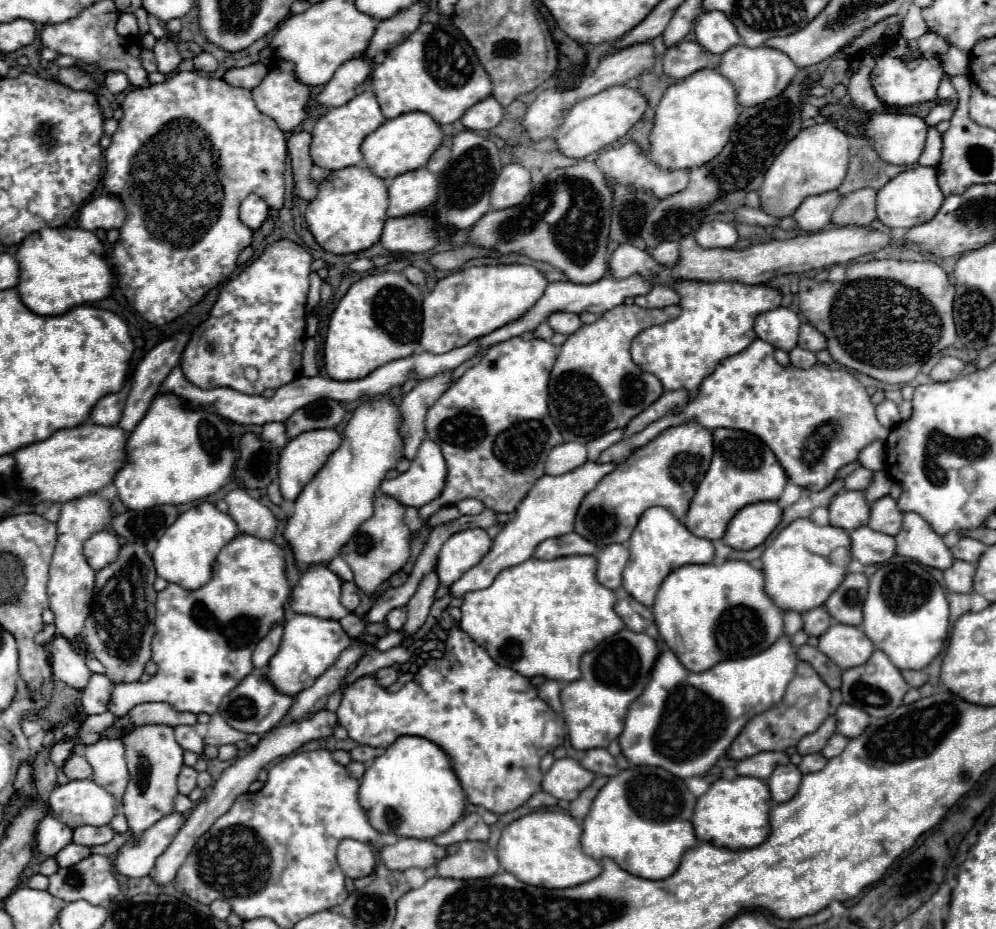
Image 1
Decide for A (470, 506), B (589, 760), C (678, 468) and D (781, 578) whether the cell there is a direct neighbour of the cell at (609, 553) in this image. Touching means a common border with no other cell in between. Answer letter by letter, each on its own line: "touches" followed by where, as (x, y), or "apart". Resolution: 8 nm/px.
A: apart
B: apart
C: touches (613, 543)
D: apart

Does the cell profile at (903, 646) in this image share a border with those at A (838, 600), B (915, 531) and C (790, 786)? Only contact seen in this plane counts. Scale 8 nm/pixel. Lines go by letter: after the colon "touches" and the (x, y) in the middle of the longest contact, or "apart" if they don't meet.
A: touches (864, 601)
B: touches (919, 563)
C: apart

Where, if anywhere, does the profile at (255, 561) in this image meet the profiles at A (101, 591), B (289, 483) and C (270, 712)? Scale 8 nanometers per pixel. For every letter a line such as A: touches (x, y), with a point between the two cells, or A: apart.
A: touches (154, 626)
B: apart
C: touches (234, 689)

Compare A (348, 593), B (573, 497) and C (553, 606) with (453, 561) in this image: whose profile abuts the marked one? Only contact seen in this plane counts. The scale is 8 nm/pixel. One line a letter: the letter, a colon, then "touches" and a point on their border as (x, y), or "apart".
A: apart
B: touches (472, 566)
C: apart

